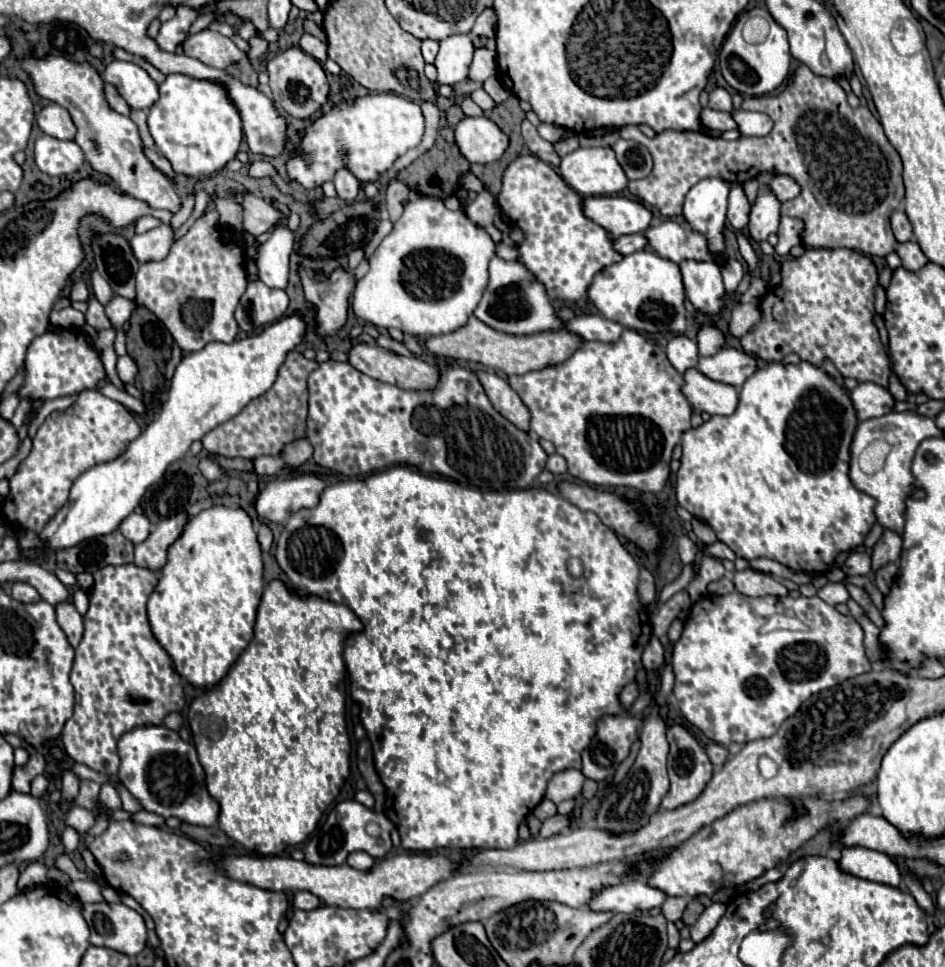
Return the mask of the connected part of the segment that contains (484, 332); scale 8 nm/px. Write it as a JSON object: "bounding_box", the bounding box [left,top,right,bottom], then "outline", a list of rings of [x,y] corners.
{"bounding_box":[425,317,581,375],"outline":[[[469,317],[469,321],[461,327],[455,329],[453,333],[447,335],[437,335],[437,337],[427,337],[425,347],[433,355],[443,355],[443,357],[453,357],[453,359],[465,359],[473,363],[481,363],[491,369],[499,369],[507,375],[523,375],[533,369],[543,369],[547,365],[561,363],[573,355],[573,351],[581,345],[581,337],[567,333],[565,329],[553,331],[553,333],[537,333],[529,337],[517,337],[517,335],[505,335],[489,325],[477,321],[477,317]]]}

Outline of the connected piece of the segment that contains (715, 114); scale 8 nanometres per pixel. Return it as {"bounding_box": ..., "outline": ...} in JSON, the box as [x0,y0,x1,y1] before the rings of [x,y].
{"bounding_box":[701,107,737,131],"outline":[[[703,107],[703,109],[701,109],[701,125],[709,127],[709,129],[717,129],[717,131],[737,129],[731,113],[715,111],[715,109],[709,109],[709,107]]]}

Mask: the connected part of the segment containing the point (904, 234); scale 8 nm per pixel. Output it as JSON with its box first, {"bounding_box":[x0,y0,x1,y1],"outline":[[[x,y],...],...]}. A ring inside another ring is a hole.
{"bounding_box":[891,209,913,243],"outline":[[[897,209],[891,217],[891,229],[893,229],[893,235],[897,239],[897,243],[905,243],[905,241],[911,241],[913,239],[913,231],[911,231],[911,225],[909,225],[909,219],[907,215]]]}

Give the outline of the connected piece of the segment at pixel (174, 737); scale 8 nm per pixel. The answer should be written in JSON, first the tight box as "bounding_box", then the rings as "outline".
{"bounding_box":[117,725,219,827],"outline":[[[141,725],[121,735],[117,751],[121,759],[117,779],[129,789],[145,811],[153,811],[165,819],[177,817],[201,827],[217,823],[219,805],[205,789],[205,773],[195,747],[183,741],[177,731],[167,729],[165,725]]]}

